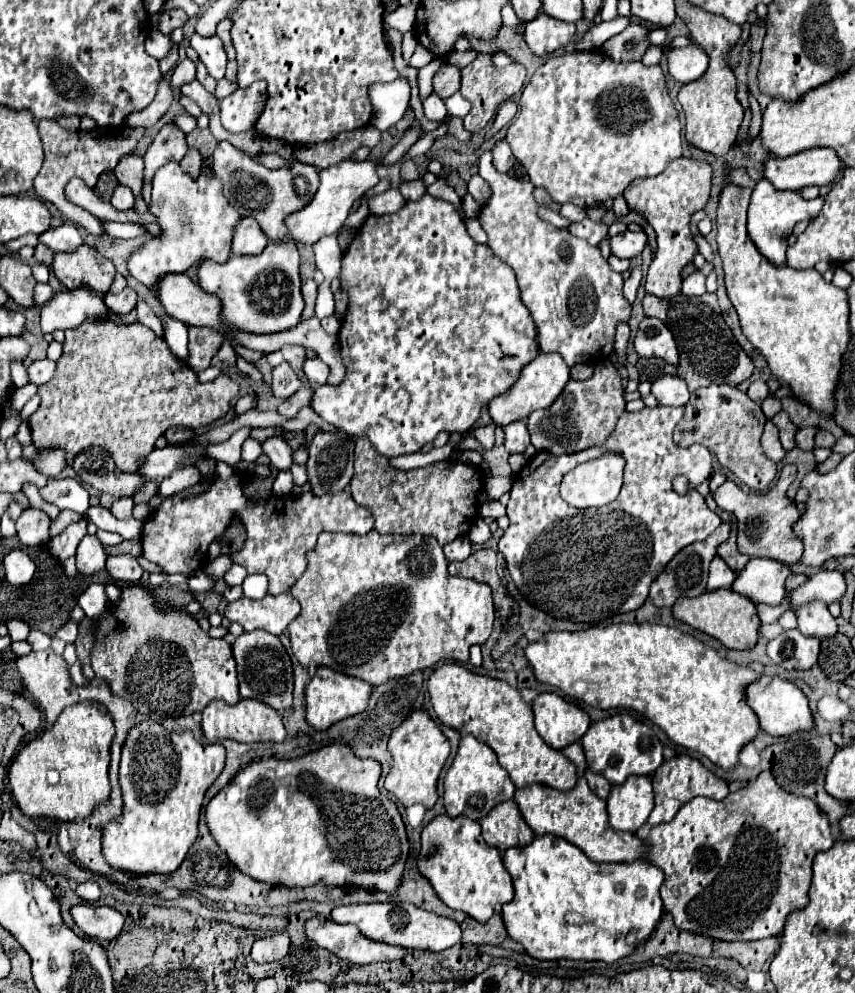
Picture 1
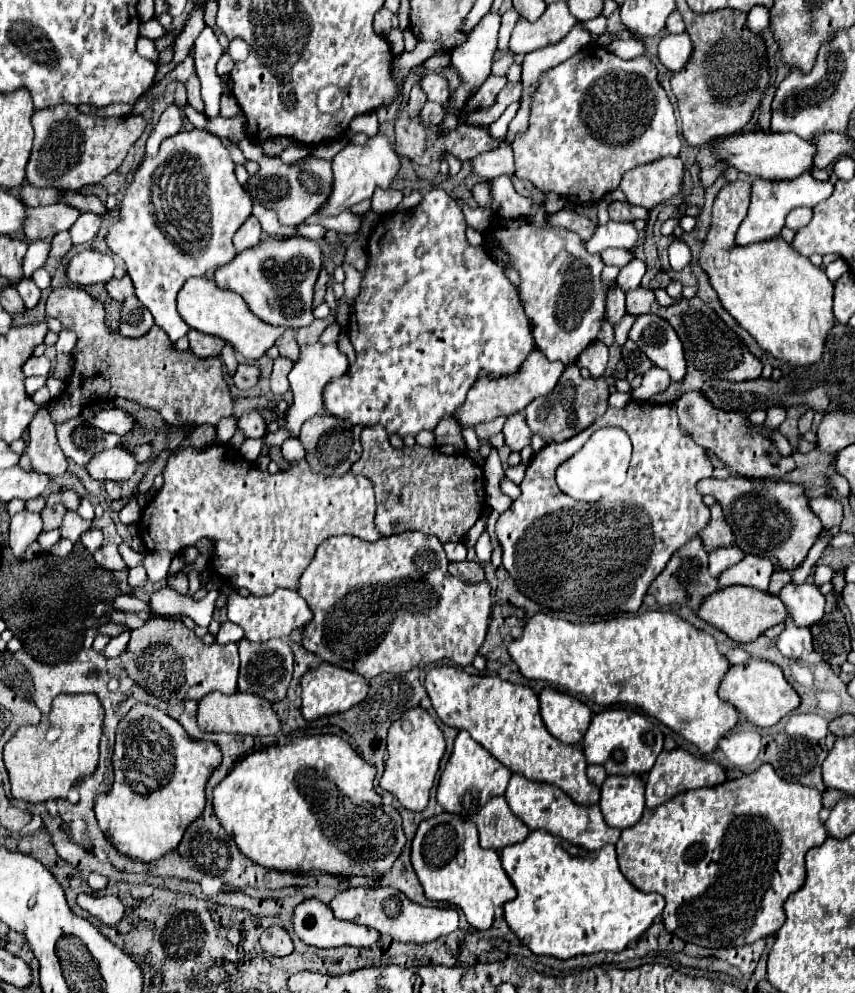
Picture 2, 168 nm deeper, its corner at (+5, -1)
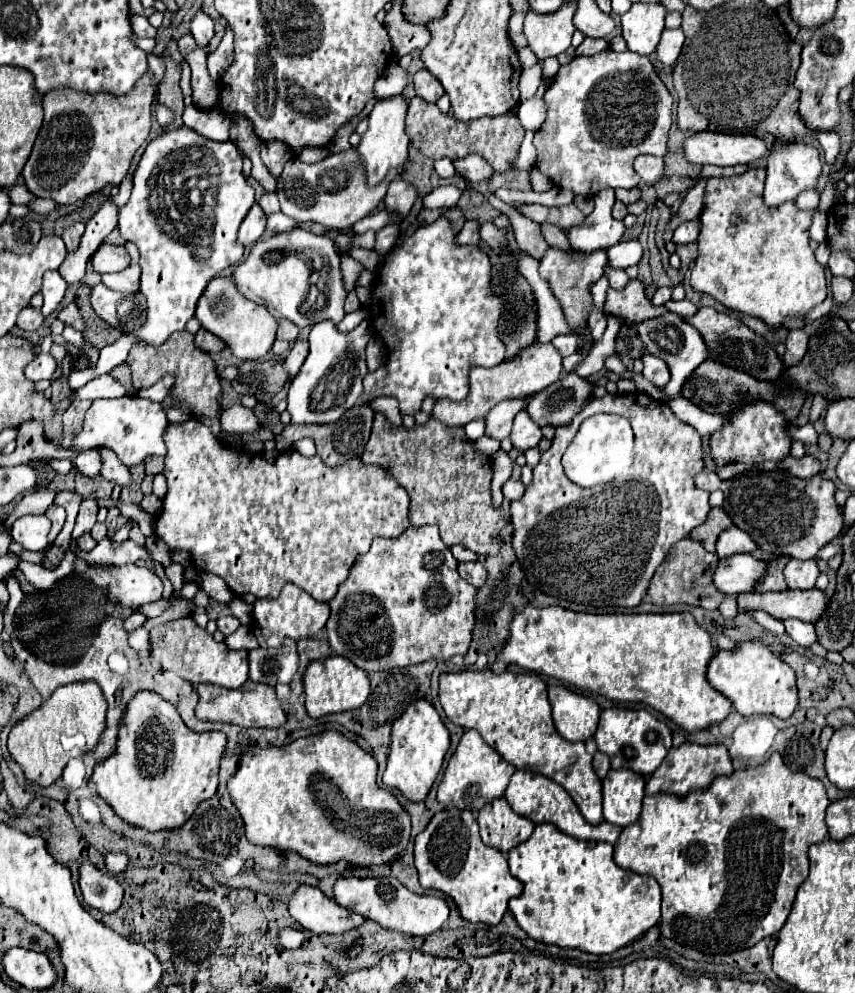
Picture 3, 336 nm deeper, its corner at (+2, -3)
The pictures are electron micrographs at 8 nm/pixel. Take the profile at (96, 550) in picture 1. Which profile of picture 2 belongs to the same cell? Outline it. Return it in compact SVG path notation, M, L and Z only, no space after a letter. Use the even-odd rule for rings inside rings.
M92 528L92 530L88 530L88 532L80 538L80 542L82 542L84 550L88 550L90 554L94 554L94 552L102 546L102 532L96 530L96 528Z

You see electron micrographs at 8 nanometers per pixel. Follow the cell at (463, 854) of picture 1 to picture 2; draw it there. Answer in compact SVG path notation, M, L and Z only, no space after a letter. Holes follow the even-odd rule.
M442 812L420 822L412 840L412 868L428 900L458 906L478 930L488 930L494 922L494 910L516 896L516 888L500 864L498 852L484 852L478 844L476 824L456 814Z

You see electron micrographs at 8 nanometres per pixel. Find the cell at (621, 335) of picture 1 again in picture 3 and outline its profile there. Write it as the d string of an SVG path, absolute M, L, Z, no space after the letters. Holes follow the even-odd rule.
M607 266L607 268L605 268L605 276L607 276L607 280L609 280L609 286L615 288L615 290L621 290L621 288L627 284L627 280L629 280L629 276L627 276L623 270L613 268L613 266Z

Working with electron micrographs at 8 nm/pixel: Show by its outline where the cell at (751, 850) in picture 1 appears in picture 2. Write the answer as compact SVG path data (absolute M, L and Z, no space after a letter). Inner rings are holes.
M762 764L756 772L744 774L742 778L736 778L730 782L724 782L722 786L678 794L678 796L674 796L674 800L670 800L670 804L662 804L662 806L658 806L658 810L646 810L638 824L622 830L622 836L616 844L618 864L620 864L622 874L630 880L630 884L634 884L634 888L638 888L640 892L658 892L664 896L666 906L662 912L662 922L664 922L666 930L676 934L678 938L698 944L698 946L704 946L704 948L728 948L728 946L752 944L758 938L774 936L780 930L780 926L784 924L782 904L786 902L786 898L792 892L800 890L806 880L806 870L804 870L806 852L814 846L820 846L826 840L826 828L820 820L820 810L822 810L822 796L818 790L802 786L802 784L784 782L770 764Z

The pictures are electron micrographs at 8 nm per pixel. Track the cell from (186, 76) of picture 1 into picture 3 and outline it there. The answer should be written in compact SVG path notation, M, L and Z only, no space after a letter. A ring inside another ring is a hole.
M129 14L131 18L131 28L133 28L133 32L139 36L139 38L153 38L155 34L157 34L157 30L149 24L149 20L145 18L145 16L139 16L139 14Z

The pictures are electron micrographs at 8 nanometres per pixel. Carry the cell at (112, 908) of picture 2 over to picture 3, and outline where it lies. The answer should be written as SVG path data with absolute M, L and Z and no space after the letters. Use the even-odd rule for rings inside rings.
M91 862L79 866L79 886L89 906L101 912L115 912L123 900L123 886Z

